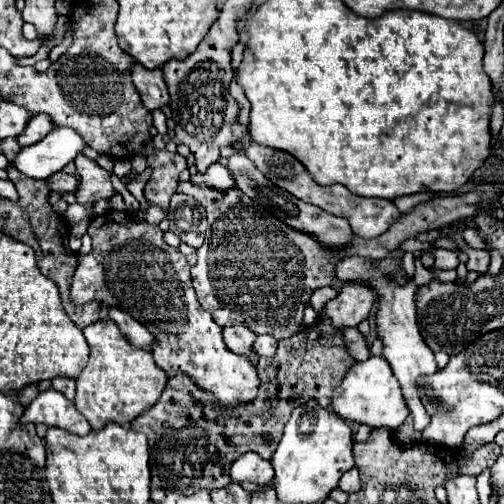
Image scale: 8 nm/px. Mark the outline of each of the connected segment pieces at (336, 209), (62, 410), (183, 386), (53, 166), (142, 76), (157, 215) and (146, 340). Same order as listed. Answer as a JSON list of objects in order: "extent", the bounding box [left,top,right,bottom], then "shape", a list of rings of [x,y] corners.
[{"extent":[247,144,401,240],"shape":[[[253,144],[253,146],[249,146],[247,156],[255,162],[255,166],[275,186],[287,190],[289,194],[293,194],[299,200],[305,200],[305,202],[309,202],[313,206],[323,208],[325,212],[329,212],[333,216],[341,216],[341,218],[349,220],[355,236],[359,236],[363,240],[371,240],[371,238],[381,236],[389,226],[395,224],[397,218],[401,218],[401,212],[397,210],[397,206],[393,202],[387,202],[387,200],[381,200],[381,198],[361,198],[357,194],[351,194],[341,184],[335,184],[335,186],[321,186],[321,184],[317,184],[309,176],[309,172],[305,170],[305,166],[297,158],[293,158],[291,154],[287,154],[283,150],[275,150],[275,148],[267,148],[267,146],[261,146],[261,144]]]},{"extent":[21,388,91,436],"shape":[[[53,388],[47,392],[41,392],[27,406],[25,414],[21,416],[21,424],[23,426],[25,424],[55,426],[55,428],[63,428],[77,436],[85,436],[91,432],[89,422],[81,416],[81,412],[75,408],[75,404]]]},{"extent":[131,320,355,494],"shape":[[[319,320],[315,326],[307,326],[295,336],[287,340],[279,340],[277,354],[273,358],[259,358],[257,370],[261,378],[259,394],[253,402],[237,406],[237,408],[221,408],[215,404],[213,396],[209,392],[201,392],[189,380],[189,376],[175,376],[167,382],[167,388],[163,390],[163,396],[159,402],[145,414],[137,416],[131,422],[131,428],[137,432],[143,432],[149,440],[149,464],[151,464],[151,486],[153,488],[165,488],[175,490],[179,494],[195,494],[197,490],[217,490],[225,488],[229,478],[231,464],[243,456],[245,452],[257,452],[261,458],[269,460],[283,436],[283,424],[289,420],[291,412],[305,404],[307,400],[315,398],[319,406],[327,408],[331,402],[331,394],[339,380],[345,376],[345,372],[355,364],[355,360],[349,356],[343,344],[343,330],[333,328],[329,320]]]},{"extent":[13,128,85,180],"shape":[[[55,128],[41,142],[25,146],[13,158],[13,166],[29,178],[41,180],[63,170],[85,148],[85,142],[71,128]]]},{"extent":[131,62,169,110],"shape":[[[135,62],[131,66],[131,78],[145,108],[155,110],[169,102],[169,94],[167,94],[167,86],[165,86],[161,70],[147,70],[143,68],[143,64]]]},{"extent":[145,204,167,225],"shape":[[[149,204],[149,208],[145,213],[145,221],[149,224],[159,225],[163,218],[167,216],[167,212],[161,210],[161,208],[157,208],[156,206],[151,206]]]},{"extent":[109,308,153,350],"shape":[[[109,308],[109,318],[119,326],[119,330],[123,332],[123,336],[133,344],[133,346],[139,346],[143,350],[149,350],[153,346],[153,334],[143,328],[133,316],[125,314],[123,310],[119,308]]]}]

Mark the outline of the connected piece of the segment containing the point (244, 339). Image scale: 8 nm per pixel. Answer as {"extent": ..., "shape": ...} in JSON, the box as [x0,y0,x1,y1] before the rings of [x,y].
{"extent":[223,326,255,358],"shape":[[[229,326],[223,330],[223,340],[225,340],[225,346],[239,354],[239,356],[245,356],[249,358],[249,354],[253,352],[253,342],[255,342],[255,334],[245,328],[245,326]]]}

